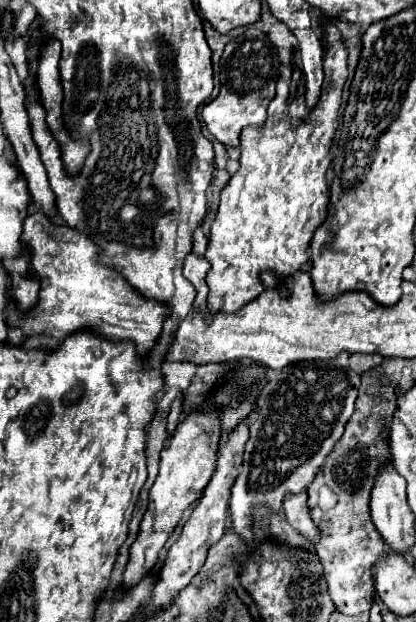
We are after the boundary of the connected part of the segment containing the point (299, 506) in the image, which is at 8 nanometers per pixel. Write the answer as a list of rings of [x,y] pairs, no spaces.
[[[307,490],[299,494],[287,494],[283,500],[283,510],[291,526],[295,526],[303,536],[307,536],[311,542],[317,544],[319,540],[319,528],[315,528],[309,508],[307,508]]]

